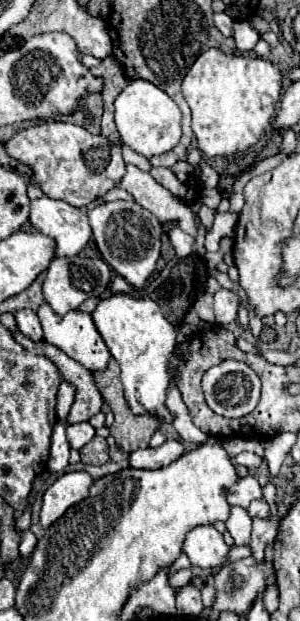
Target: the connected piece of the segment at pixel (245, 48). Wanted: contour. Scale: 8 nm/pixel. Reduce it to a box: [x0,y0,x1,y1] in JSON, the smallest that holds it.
[233,21,260,52]

